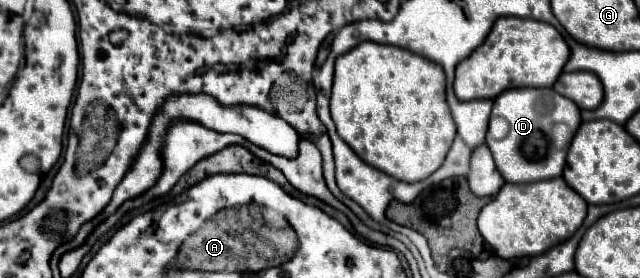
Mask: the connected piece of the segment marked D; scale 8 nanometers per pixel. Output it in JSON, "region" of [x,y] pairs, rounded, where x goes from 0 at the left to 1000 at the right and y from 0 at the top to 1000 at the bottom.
{"region":[[[813,313],[794,320],[772,356],[759,518],[763,522],[781,629],[797,658],[828,658],[847,644],[866,644],[878,629],[884,586],[884,536],[869,536],[863,514],[863,442],[884,442],[891,464],[906,450],[906,392],[897,363],[872,342],[866,320]]]}

